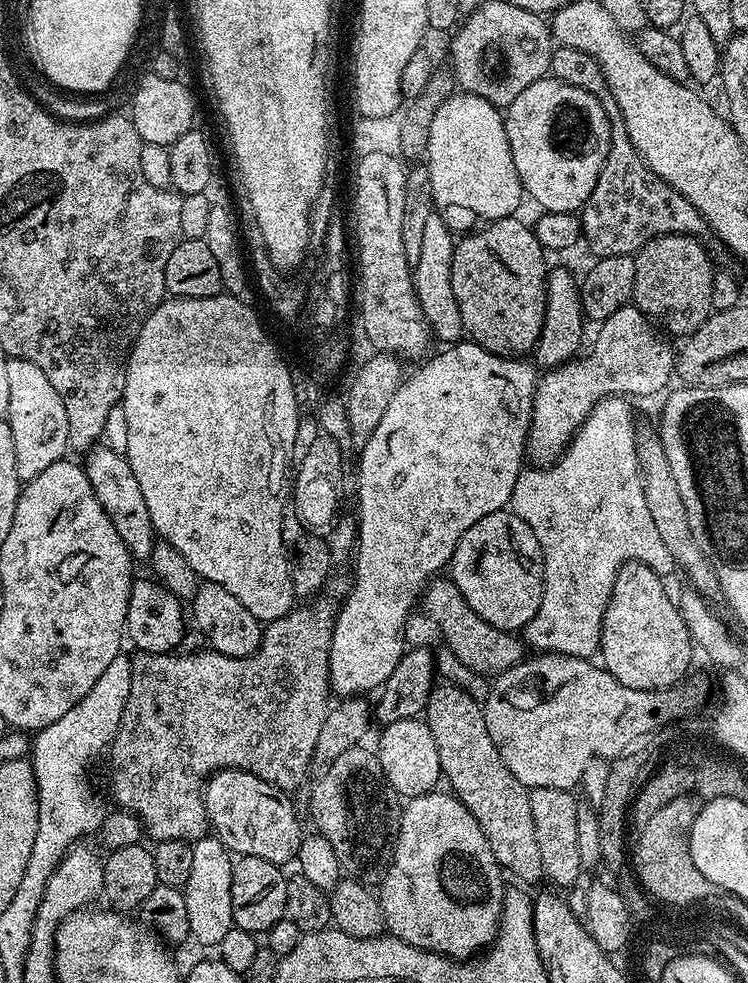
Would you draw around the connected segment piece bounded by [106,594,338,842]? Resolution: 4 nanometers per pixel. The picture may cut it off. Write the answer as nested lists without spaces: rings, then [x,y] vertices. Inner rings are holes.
[[[324,595],[305,603],[308,604],[305,608],[293,607],[282,618],[267,621],[258,650],[252,656],[234,658],[203,650],[189,656],[136,652],[131,657],[130,698],[126,698],[124,717],[107,749],[106,761],[112,771],[112,796],[120,803],[117,805],[135,812],[143,831],[147,835],[149,832],[153,841],[195,842],[209,831],[204,786],[213,772],[240,768],[283,790],[291,790],[303,782],[308,768],[313,767],[314,746],[330,711],[328,659],[338,604]]]

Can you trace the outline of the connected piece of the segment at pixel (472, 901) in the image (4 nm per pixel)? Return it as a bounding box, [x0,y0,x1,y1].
[378,790,506,960]

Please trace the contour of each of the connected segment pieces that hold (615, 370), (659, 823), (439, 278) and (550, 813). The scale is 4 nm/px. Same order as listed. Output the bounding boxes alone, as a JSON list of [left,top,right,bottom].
[[525,304,675,466],[636,800,706,901],[412,214,465,345],[530,788,582,890]]

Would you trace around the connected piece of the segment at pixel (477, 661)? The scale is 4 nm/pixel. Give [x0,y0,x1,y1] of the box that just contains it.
[422,578,526,678]

